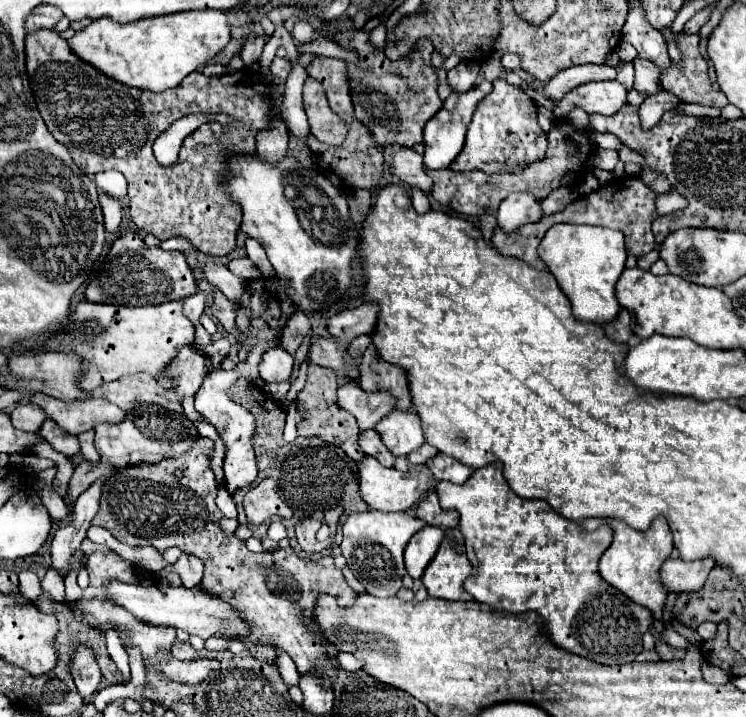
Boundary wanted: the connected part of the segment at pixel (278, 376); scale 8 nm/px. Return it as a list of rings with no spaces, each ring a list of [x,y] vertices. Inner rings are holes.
[[[272,347],[262,355],[260,377],[264,381],[288,381],[292,373],[294,357],[282,347]]]

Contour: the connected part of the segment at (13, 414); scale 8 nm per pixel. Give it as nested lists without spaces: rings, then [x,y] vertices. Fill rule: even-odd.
[[[26,403],[26,405],[18,405],[14,411],[10,411],[10,419],[16,429],[36,433],[36,429],[40,429],[40,425],[44,423],[46,413],[36,403]]]

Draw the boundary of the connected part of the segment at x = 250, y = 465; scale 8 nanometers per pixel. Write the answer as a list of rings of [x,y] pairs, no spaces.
[[[240,363],[232,371],[214,369],[202,383],[200,391],[194,395],[194,409],[202,413],[214,427],[218,427],[220,437],[226,443],[226,457],[224,457],[224,475],[226,475],[226,489],[232,495],[236,489],[250,485],[256,479],[258,465],[252,451],[252,433],[254,433],[254,417],[244,407],[236,405],[228,397],[228,389],[240,379]]]

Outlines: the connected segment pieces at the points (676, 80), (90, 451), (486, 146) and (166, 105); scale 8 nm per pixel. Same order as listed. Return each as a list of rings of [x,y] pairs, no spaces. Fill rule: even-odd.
[[[678,33],[674,37],[682,61],[672,61],[668,69],[662,69],[660,83],[664,91],[676,95],[684,103],[700,103],[710,107],[724,107],[728,101],[722,91],[714,91],[708,79],[708,71],[698,71],[698,67],[706,67],[704,57],[698,51],[700,35]]]
[[[86,431],[86,433],[80,433],[78,435],[80,439],[80,453],[84,455],[86,461],[100,461],[100,455],[94,447],[94,431]]]
[[[494,79],[494,89],[480,101],[480,105],[474,111],[474,117],[470,121],[468,133],[466,133],[466,143],[456,161],[450,165],[454,171],[474,171],[480,169],[484,173],[496,173],[502,169],[512,169],[512,165],[524,165],[524,163],[534,163],[546,155],[546,133],[540,129],[536,115],[538,109],[534,101],[516,85],[510,85],[506,79]]]
[[[42,29],[42,31],[34,31],[34,33],[28,33],[28,35],[26,35],[26,69],[28,69],[28,79],[30,79],[30,87],[32,87],[32,91],[34,91],[34,99],[36,99],[38,111],[40,111],[40,115],[42,115],[42,119],[44,119],[48,131],[54,135],[54,139],[56,139],[58,143],[62,143],[62,145],[68,147],[68,151],[70,151],[70,155],[72,155],[74,163],[76,163],[86,175],[96,175],[96,173],[100,173],[100,171],[114,169],[114,171],[120,171],[120,173],[126,177],[126,181],[128,181],[128,199],[130,199],[130,217],[132,217],[132,221],[134,221],[142,231],[152,233],[152,235],[156,235],[158,239],[170,239],[170,237],[182,235],[182,237],[190,239],[190,243],[192,243],[198,251],[202,251],[202,253],[206,253],[206,255],[212,255],[212,257],[226,257],[226,255],[230,255],[230,251],[236,247],[236,231],[238,231],[240,221],[242,221],[242,209],[240,209],[240,205],[236,205],[236,201],[232,201],[232,197],[230,197],[228,191],[226,191],[226,179],[228,179],[228,175],[230,175],[230,159],[232,159],[232,157],[242,157],[242,155],[256,155],[256,141],[254,141],[254,135],[256,135],[258,131],[262,131],[262,129],[268,129],[270,123],[272,123],[272,105],[274,105],[274,99],[272,99],[272,83],[264,81],[264,77],[260,77],[258,73],[254,73],[254,71],[250,71],[250,69],[240,69],[240,71],[234,71],[234,73],[224,73],[224,75],[220,75],[220,77],[206,77],[204,73],[194,71],[194,73],[190,73],[180,85],[176,85],[174,89],[168,89],[168,91],[164,91],[164,93],[152,93],[152,91],[148,91],[148,89],[136,89],[136,87],[122,85],[120,81],[116,81],[116,79],[112,79],[112,77],[100,73],[96,67],[92,67],[92,65],[88,65],[86,61],[82,61],[80,57],[76,57],[76,53],[72,53],[68,41],[62,39],[62,37],[58,35],[58,31],[54,31],[54,29]],[[200,113],[204,113],[204,115],[228,113],[228,115],[232,115],[234,119],[240,121],[240,127],[222,127],[218,121],[202,123],[202,125],[200,125],[194,133],[190,133],[190,135],[186,137],[186,141],[182,143],[178,161],[176,161],[170,169],[160,167],[160,165],[156,163],[156,159],[154,159],[154,153],[152,153],[152,143],[156,141],[156,137],[158,137],[162,131],[166,131],[176,119],[180,119],[180,117],[184,117],[184,115],[200,115]]]

